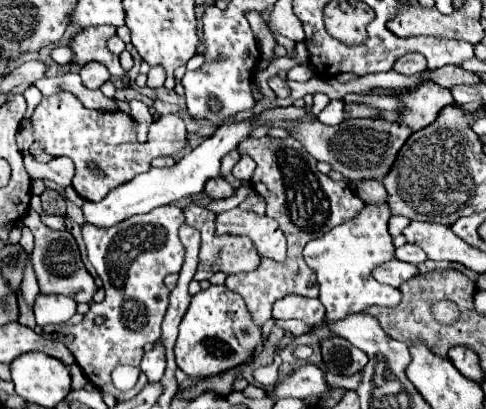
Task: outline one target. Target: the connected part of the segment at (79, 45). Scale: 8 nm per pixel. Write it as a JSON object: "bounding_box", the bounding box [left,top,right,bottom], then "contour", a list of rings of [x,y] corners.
{"bounding_box":[71,26,123,76],"contour":[[[95,26],[95,28],[81,30],[71,42],[71,48],[75,52],[73,64],[83,66],[95,60],[95,62],[105,64],[113,76],[123,76],[119,58],[115,58],[107,50],[107,44],[105,44],[113,34],[115,34],[115,26]]]}

